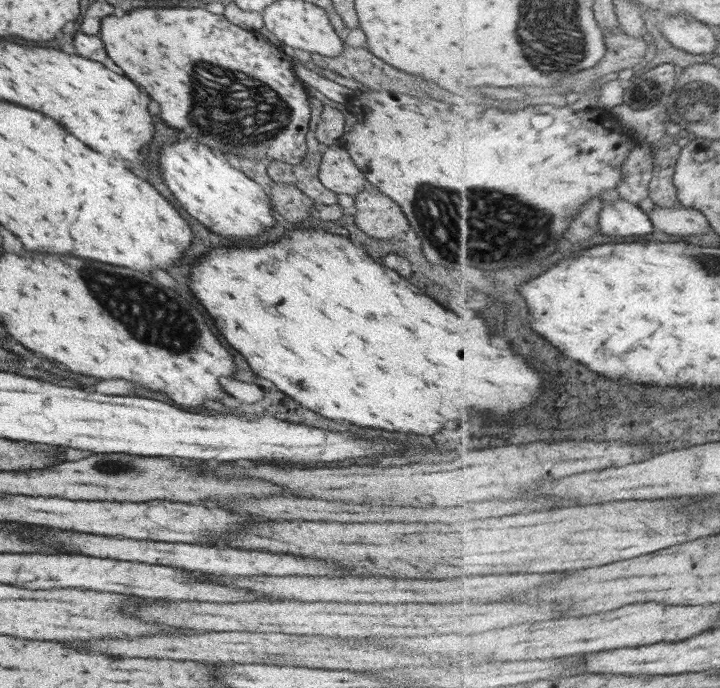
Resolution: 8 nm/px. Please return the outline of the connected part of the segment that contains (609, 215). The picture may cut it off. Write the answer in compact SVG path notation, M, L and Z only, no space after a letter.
M623 197L611 206L605 204L600 224L610 236L646 236L657 230L650 213Z

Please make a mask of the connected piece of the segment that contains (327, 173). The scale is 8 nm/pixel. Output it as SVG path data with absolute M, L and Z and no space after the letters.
M340 144L324 149L319 166L319 179L333 195L355 196L366 183L364 173Z

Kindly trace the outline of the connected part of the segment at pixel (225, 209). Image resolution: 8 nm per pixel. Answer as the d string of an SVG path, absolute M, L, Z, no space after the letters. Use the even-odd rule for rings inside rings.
M180 136L174 143L164 144L158 155L158 166L172 194L184 210L220 236L252 240L269 229L275 230L276 221L271 212L271 198L260 184L230 165L207 145Z

